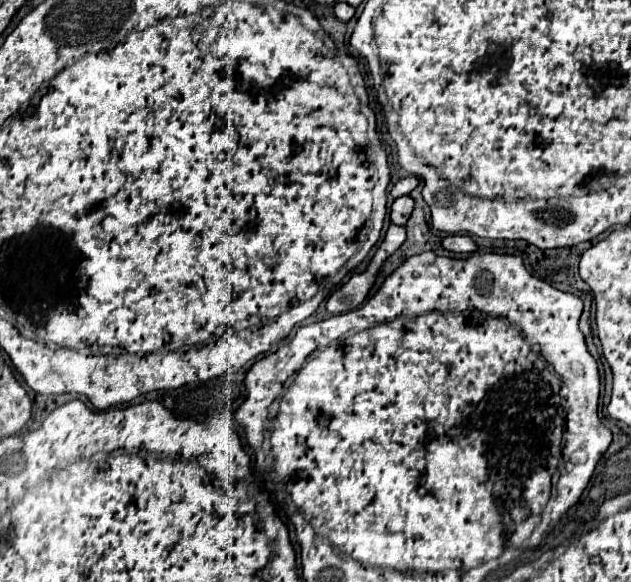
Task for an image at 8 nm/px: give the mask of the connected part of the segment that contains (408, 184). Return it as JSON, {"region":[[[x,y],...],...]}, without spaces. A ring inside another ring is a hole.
{"region":[[[416,176],[400,178],[400,180],[394,184],[394,188],[390,190],[390,194],[392,194],[394,198],[400,198],[400,196],[404,196],[404,194],[410,194],[410,192],[416,188],[416,184],[418,184],[418,178],[416,178]]]}

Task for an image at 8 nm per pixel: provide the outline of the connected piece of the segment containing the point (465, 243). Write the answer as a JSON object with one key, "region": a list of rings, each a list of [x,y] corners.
{"region":[[[450,234],[444,238],[442,246],[450,252],[456,252],[456,254],[462,254],[462,252],[474,252],[476,250],[476,244],[472,242],[470,236],[462,236],[462,234]]]}

